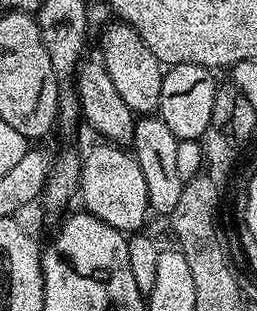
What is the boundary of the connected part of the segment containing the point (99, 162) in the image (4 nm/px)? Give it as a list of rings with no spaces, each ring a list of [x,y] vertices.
[[[100,142],[97,148],[92,148],[83,157],[80,165],[80,187],[78,189],[78,200],[81,200],[83,211],[96,216],[102,222],[114,226],[119,232],[125,234],[136,234],[150,217],[148,206],[148,191],[146,190],[146,178],[142,178],[142,166],[138,166],[136,157],[131,151],[122,149],[112,142]]]

